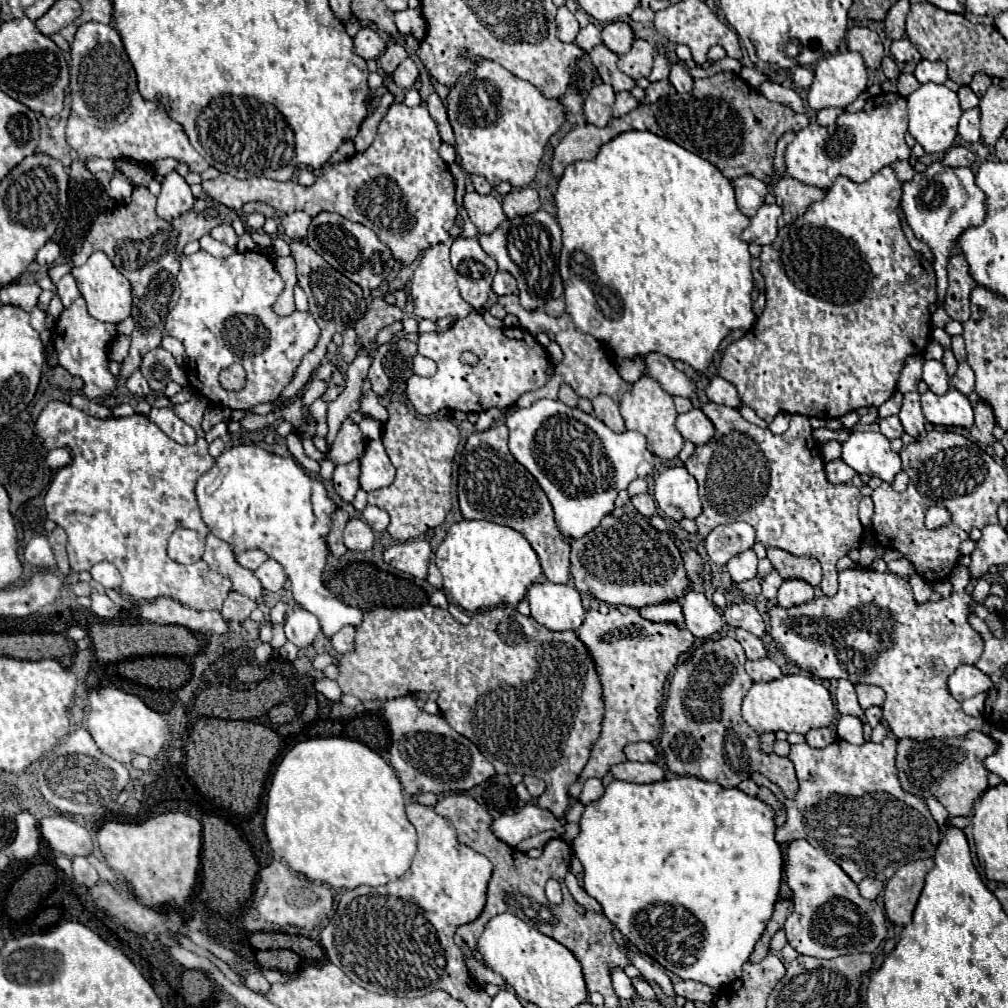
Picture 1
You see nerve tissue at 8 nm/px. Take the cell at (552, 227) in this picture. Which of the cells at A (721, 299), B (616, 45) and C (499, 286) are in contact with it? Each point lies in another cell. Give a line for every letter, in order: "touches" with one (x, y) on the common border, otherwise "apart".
A: touches (559, 253)
B: apart
C: touches (511, 276)

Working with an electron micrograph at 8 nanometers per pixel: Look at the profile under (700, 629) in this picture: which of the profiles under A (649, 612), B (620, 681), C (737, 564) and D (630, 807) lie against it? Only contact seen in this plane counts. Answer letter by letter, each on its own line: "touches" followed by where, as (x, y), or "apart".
A: touches (682, 612)
B: touches (690, 632)
C: apart
D: apart

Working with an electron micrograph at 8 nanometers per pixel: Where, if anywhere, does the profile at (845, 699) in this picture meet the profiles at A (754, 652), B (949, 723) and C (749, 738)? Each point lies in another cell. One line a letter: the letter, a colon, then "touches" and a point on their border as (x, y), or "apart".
A: apart
B: touches (847, 680)
C: apart

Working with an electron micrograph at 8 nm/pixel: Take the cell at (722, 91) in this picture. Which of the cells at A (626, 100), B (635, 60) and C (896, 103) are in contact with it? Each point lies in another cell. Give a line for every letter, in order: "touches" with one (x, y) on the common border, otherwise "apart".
A: touches (627, 113)
B: apart
C: touches (802, 128)

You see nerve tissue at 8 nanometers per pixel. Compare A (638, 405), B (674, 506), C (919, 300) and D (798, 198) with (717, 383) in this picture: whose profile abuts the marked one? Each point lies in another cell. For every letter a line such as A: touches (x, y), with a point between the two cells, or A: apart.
A: apart
B: apart
C: touches (735, 387)
D: apart

